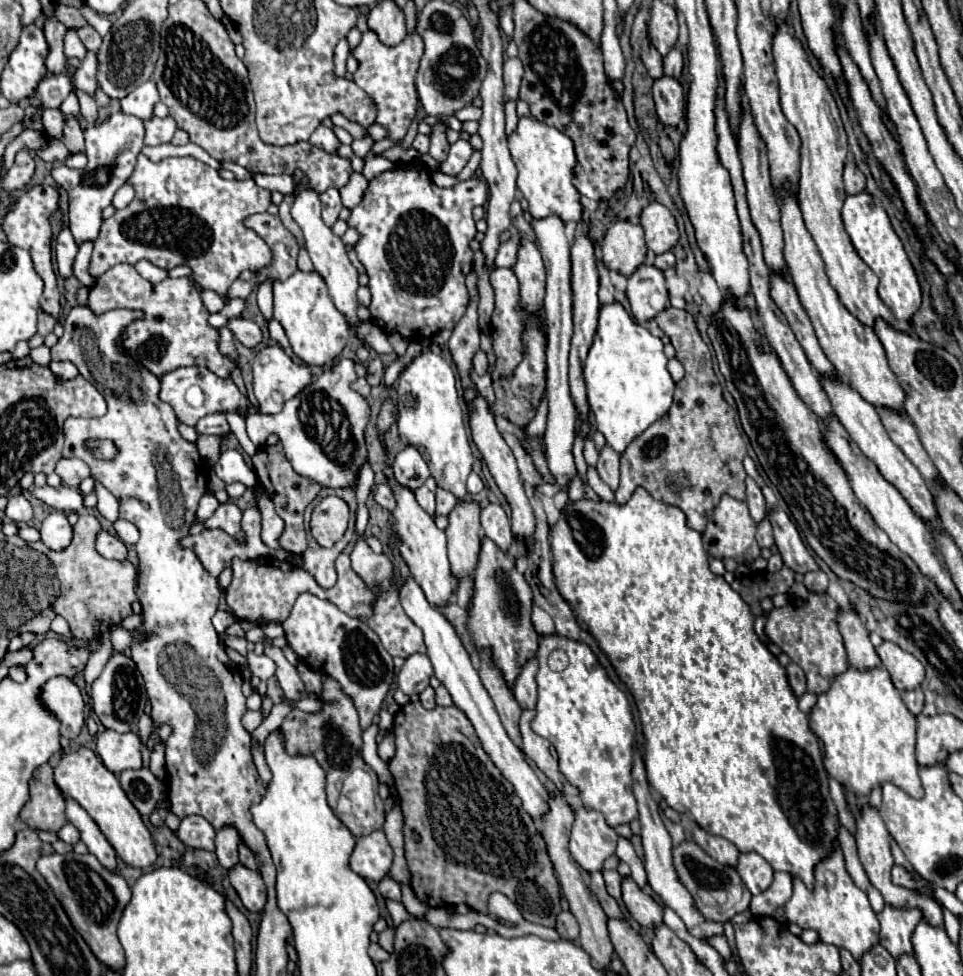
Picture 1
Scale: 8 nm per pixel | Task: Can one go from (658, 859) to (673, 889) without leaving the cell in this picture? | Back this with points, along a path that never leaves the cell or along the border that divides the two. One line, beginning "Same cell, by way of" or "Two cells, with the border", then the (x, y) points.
Same cell, by way of (662, 875)

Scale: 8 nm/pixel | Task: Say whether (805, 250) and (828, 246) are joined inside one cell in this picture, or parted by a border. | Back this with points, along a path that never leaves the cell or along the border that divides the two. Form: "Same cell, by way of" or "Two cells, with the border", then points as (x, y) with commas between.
Two cells, with the border (796, 197), (805, 226), (823, 259), (831, 286), (837, 291), (843, 306), (859, 320)

